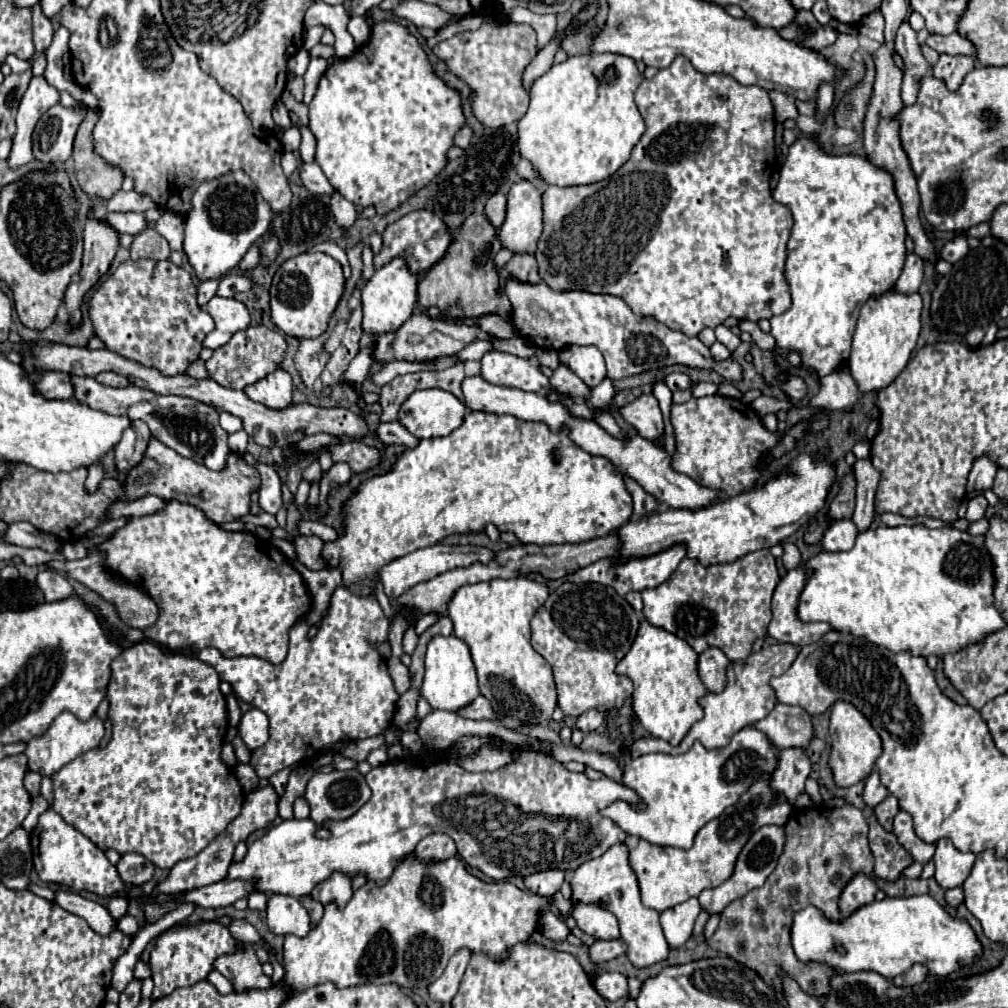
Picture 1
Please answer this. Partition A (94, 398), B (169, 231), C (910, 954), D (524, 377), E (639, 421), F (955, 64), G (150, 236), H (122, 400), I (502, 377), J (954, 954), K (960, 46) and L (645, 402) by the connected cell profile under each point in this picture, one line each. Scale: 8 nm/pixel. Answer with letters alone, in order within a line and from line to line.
A H
B
C J
D I
E L
F
G
K

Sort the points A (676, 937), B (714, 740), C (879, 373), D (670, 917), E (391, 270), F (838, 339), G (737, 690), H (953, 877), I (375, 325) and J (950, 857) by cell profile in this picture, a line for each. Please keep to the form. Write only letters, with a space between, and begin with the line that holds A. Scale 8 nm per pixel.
A D
B G
C
E I
F
H J

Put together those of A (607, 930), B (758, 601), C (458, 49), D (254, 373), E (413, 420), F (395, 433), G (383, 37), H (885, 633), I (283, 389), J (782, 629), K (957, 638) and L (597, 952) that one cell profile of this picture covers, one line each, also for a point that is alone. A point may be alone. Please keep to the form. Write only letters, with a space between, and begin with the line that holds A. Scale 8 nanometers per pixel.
A
B
C
D
E
F
G
H K
I
J
L

